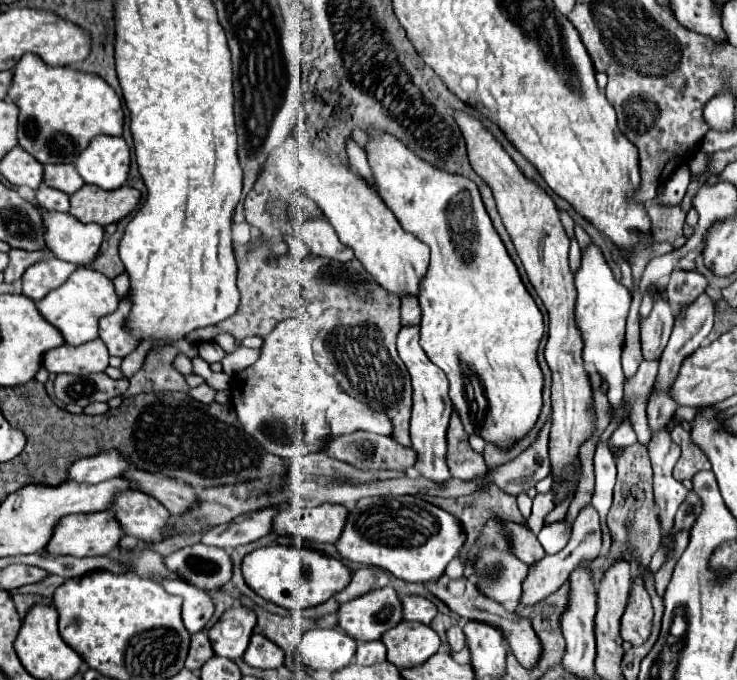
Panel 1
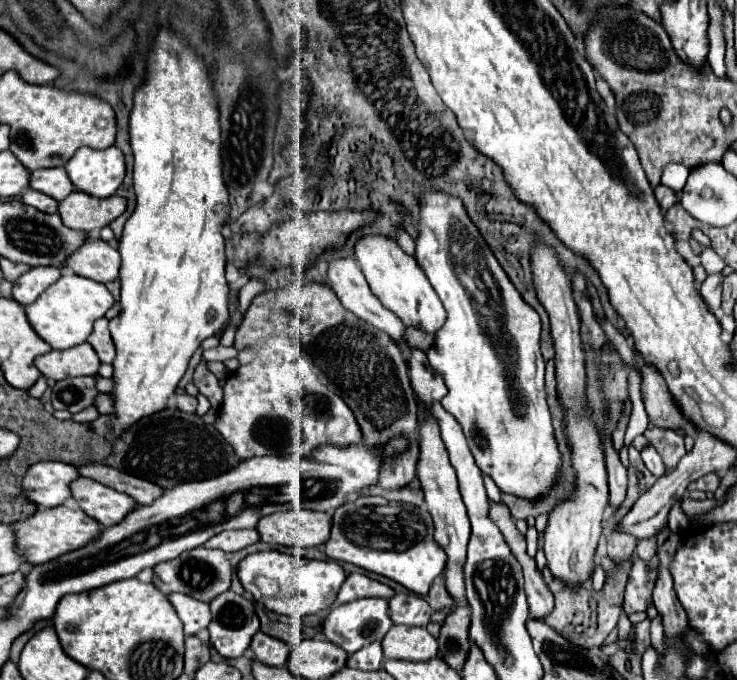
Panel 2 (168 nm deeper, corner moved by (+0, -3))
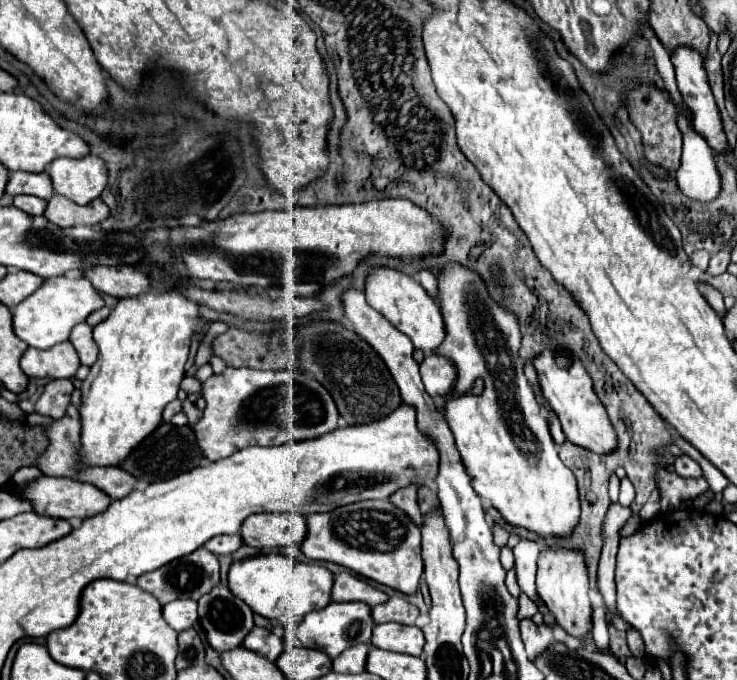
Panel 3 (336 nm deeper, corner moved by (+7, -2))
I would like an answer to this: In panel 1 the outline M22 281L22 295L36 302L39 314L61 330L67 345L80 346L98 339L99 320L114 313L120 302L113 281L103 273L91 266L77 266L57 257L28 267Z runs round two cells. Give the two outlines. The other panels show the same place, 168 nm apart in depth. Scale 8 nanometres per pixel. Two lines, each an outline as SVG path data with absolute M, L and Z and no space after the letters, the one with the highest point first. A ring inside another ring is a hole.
M57 257L31 265L22 276L22 295L40 301L47 293L63 285L77 267L75 263Z
M78 266L63 285L47 293L36 304L39 314L61 330L67 345L80 346L99 338L99 320L114 313L119 302L111 279L91 266Z

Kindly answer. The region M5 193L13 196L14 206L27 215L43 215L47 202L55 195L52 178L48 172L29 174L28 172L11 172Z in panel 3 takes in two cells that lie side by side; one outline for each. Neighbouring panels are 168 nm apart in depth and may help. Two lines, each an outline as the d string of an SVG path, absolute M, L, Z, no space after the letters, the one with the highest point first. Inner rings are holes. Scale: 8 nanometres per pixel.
M24 171L11 172L5 187L5 193L11 196L35 195L46 202L55 195L52 178L49 178L47 171L40 174L29 174Z
M22 194L15 195L13 197L14 206L17 209L24 211L27 215L43 215L47 206L47 202L44 199L40 199L40 197L36 197L35 195Z

